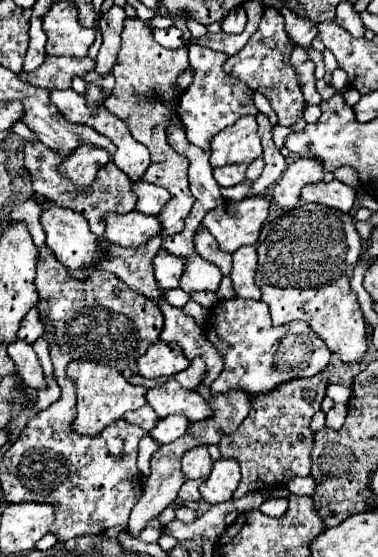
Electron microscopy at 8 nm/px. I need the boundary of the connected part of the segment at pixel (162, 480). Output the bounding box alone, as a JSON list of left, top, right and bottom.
[128,435,201,535]

